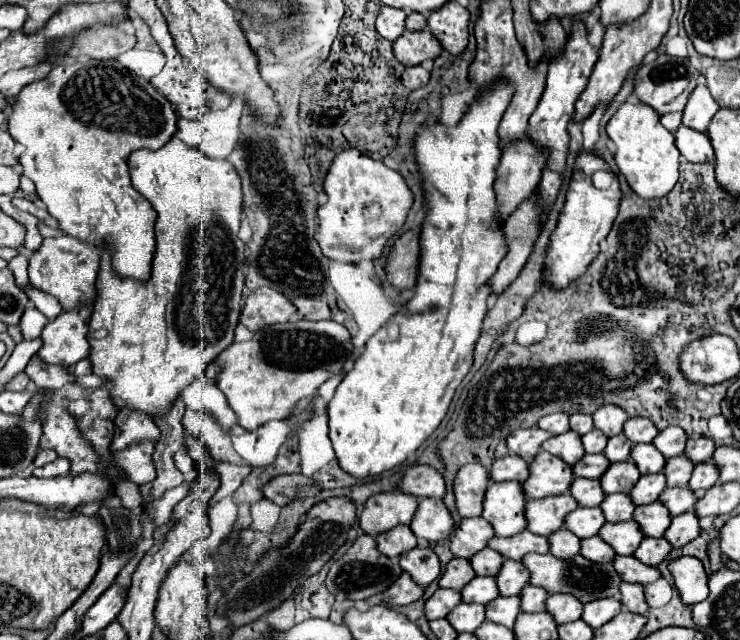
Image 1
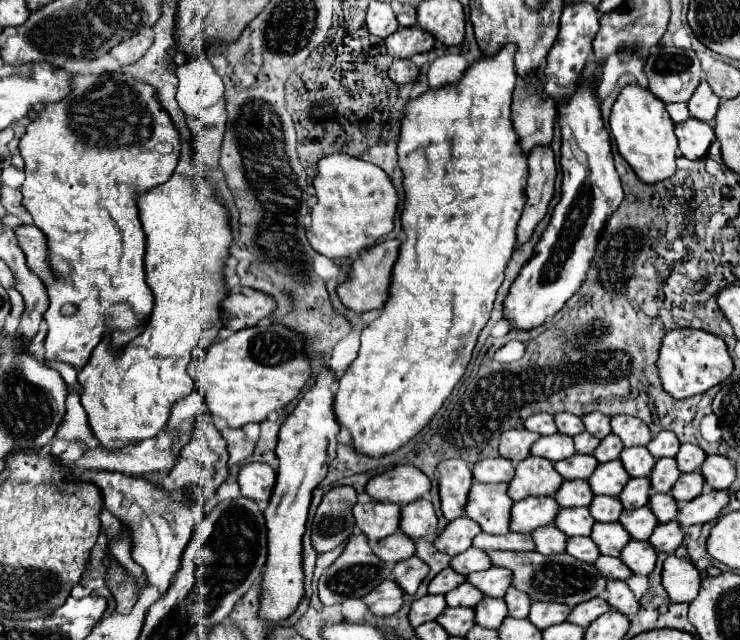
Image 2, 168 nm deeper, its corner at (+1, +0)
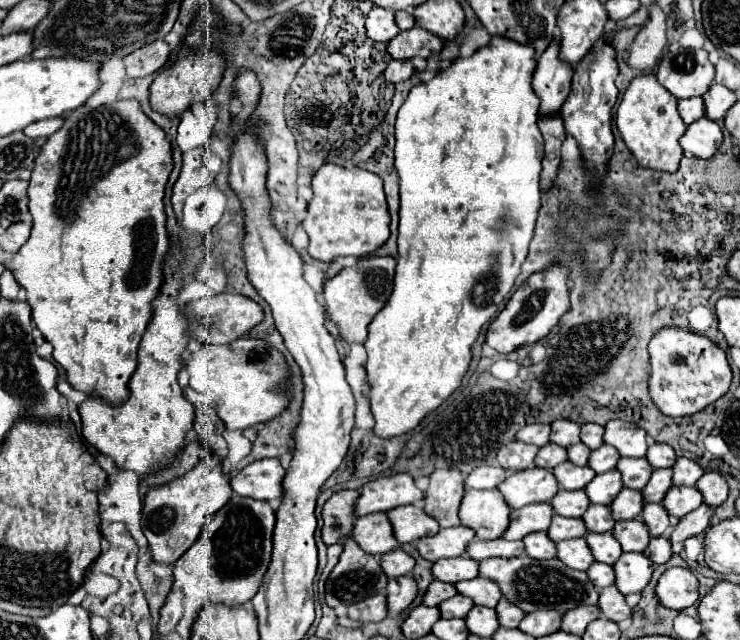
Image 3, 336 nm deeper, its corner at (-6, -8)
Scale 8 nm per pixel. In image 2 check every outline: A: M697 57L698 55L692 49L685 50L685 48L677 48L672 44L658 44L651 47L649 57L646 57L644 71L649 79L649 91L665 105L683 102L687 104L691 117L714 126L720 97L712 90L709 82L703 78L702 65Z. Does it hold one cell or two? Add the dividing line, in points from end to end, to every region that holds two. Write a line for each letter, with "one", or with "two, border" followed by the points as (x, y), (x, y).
A: two, border (703, 78), (694, 91), (686, 103)

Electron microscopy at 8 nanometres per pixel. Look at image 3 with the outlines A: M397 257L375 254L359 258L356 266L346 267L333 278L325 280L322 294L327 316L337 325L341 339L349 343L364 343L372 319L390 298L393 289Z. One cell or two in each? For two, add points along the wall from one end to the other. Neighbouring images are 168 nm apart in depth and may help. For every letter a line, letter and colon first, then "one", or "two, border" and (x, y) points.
A: one

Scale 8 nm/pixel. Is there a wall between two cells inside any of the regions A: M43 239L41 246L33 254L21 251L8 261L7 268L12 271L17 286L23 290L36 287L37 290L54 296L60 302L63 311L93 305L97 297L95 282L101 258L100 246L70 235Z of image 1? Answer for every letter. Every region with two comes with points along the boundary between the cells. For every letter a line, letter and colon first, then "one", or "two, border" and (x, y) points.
A: two, border (29, 255), (27, 275), (31, 286)

